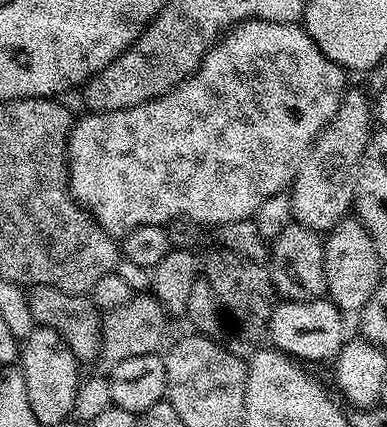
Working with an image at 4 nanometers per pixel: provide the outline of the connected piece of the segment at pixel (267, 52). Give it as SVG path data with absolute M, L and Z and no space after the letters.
M243 21L221 36L216 44L208 48L208 54L200 60L193 73L172 90L156 97L152 101L142 103L138 107L130 107L122 111L109 113L89 112L81 116L73 124L68 135L68 192L78 202L80 208L87 209L88 214L113 237L120 239L124 234L134 231L134 227L143 225L168 225L180 218L195 221L200 227L215 227L222 223L234 223L255 218L258 207L266 203L274 195L285 192L296 178L296 168L304 160L305 153L312 147L317 135L330 123L334 111L338 111L340 99L346 92L344 85L346 71L338 63L326 59L310 39L300 23L274 23L273 21Z

